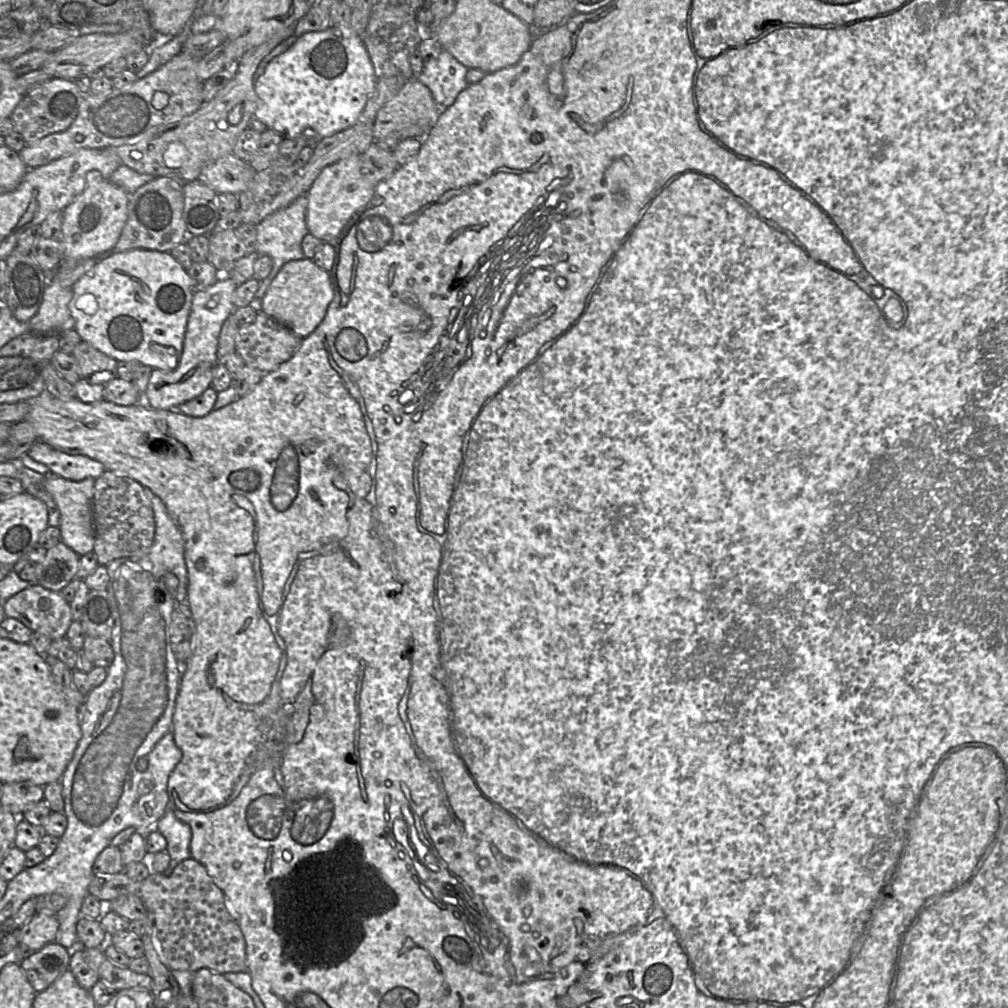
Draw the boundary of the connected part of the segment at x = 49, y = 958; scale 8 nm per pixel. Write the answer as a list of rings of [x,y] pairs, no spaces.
[[[52,942],[23,959],[20,967],[37,993],[47,989],[69,969],[71,951]]]

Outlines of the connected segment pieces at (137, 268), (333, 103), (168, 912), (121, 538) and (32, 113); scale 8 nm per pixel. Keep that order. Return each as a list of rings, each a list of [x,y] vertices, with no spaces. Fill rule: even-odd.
[[[131,249],[97,257],[96,264],[72,286],[69,311],[81,339],[118,361],[138,361],[161,370],[174,366],[174,353],[182,353],[195,281],[170,252]]]
[[[331,24],[331,26],[324,31],[307,32],[302,34],[287,51],[275,57],[268,63],[264,73],[255,82],[257,108],[254,117],[263,122],[268,129],[273,129],[282,134],[284,138],[297,137],[303,134],[305,129],[311,128],[316,132],[318,137],[323,139],[352,127],[356,123],[358,117],[365,108],[367,101],[373,94],[377,81],[378,79],[375,75],[374,65],[362,38],[353,30],[351,26],[337,26],[335,24]]]
[[[193,858],[180,862],[171,875],[151,873],[143,880],[133,880],[125,872],[99,875],[88,886],[89,894],[102,903],[109,903],[123,894],[133,894],[141,899],[153,923],[153,945],[162,963],[170,970],[185,970],[195,973],[208,968],[219,972],[247,971],[246,942],[243,933],[226,906],[223,892],[208,875],[206,868]]]
[[[105,470],[95,479],[93,496],[94,548],[100,565],[119,558],[145,558],[153,544],[155,521],[144,487],[131,477]]]
[[[51,78],[30,89],[14,109],[11,119],[14,131],[20,133],[27,145],[47,135],[67,130],[76,119],[83,94],[74,80]]]

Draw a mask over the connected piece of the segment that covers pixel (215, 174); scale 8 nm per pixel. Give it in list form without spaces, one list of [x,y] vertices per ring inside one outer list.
[[[229,153],[207,165],[197,180],[213,189],[217,194],[238,195],[245,190],[256,174],[256,170],[233,153]]]

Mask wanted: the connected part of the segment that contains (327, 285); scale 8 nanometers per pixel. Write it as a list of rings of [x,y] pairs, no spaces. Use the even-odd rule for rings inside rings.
[[[312,259],[291,260],[282,266],[267,288],[261,311],[305,338],[321,323],[333,297],[329,272],[319,268]]]

